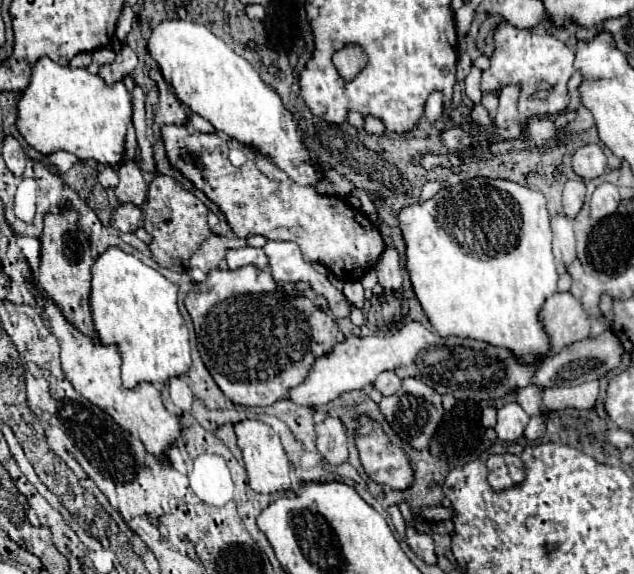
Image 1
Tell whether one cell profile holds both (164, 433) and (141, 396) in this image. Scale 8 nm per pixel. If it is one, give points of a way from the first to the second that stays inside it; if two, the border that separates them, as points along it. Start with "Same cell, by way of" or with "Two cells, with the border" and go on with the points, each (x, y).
Same cell, by way of (158, 426)

